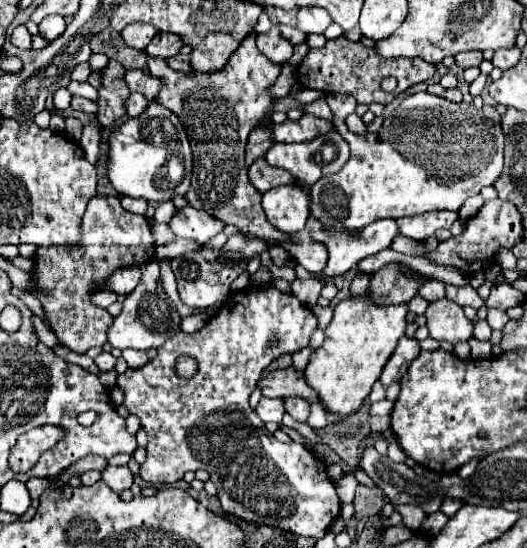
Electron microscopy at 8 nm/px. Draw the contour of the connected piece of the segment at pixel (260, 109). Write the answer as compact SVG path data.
M249 34L239 44L223 72L181 74L171 70L163 58L153 56L147 56L147 66L151 76L163 80L161 96L157 96L157 102L181 118L193 148L191 188L185 194L189 206L205 210L223 224L233 224L245 236L263 240L289 238L285 232L279 232L267 222L267 216L261 208L261 192L251 184L245 164L247 136L253 124L261 120L261 116L269 114L273 98L265 90L277 80L283 66L257 52L255 34Z

